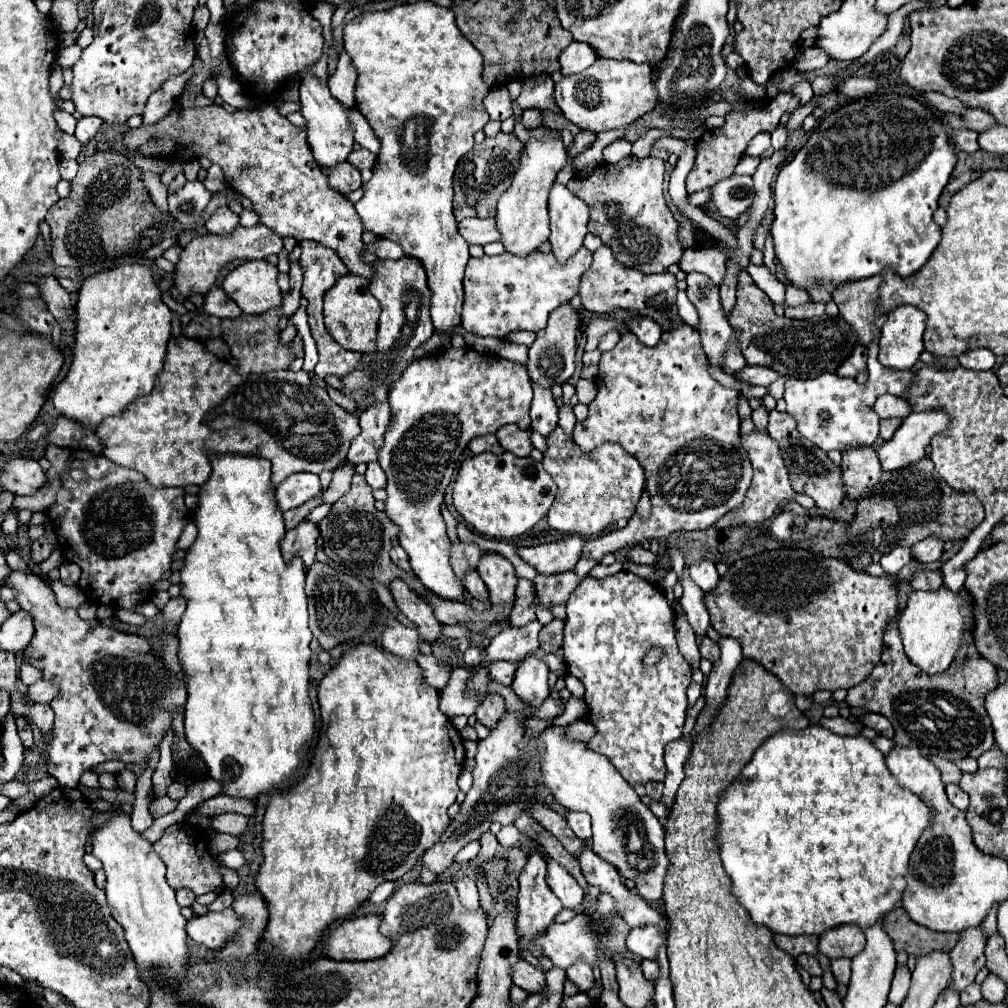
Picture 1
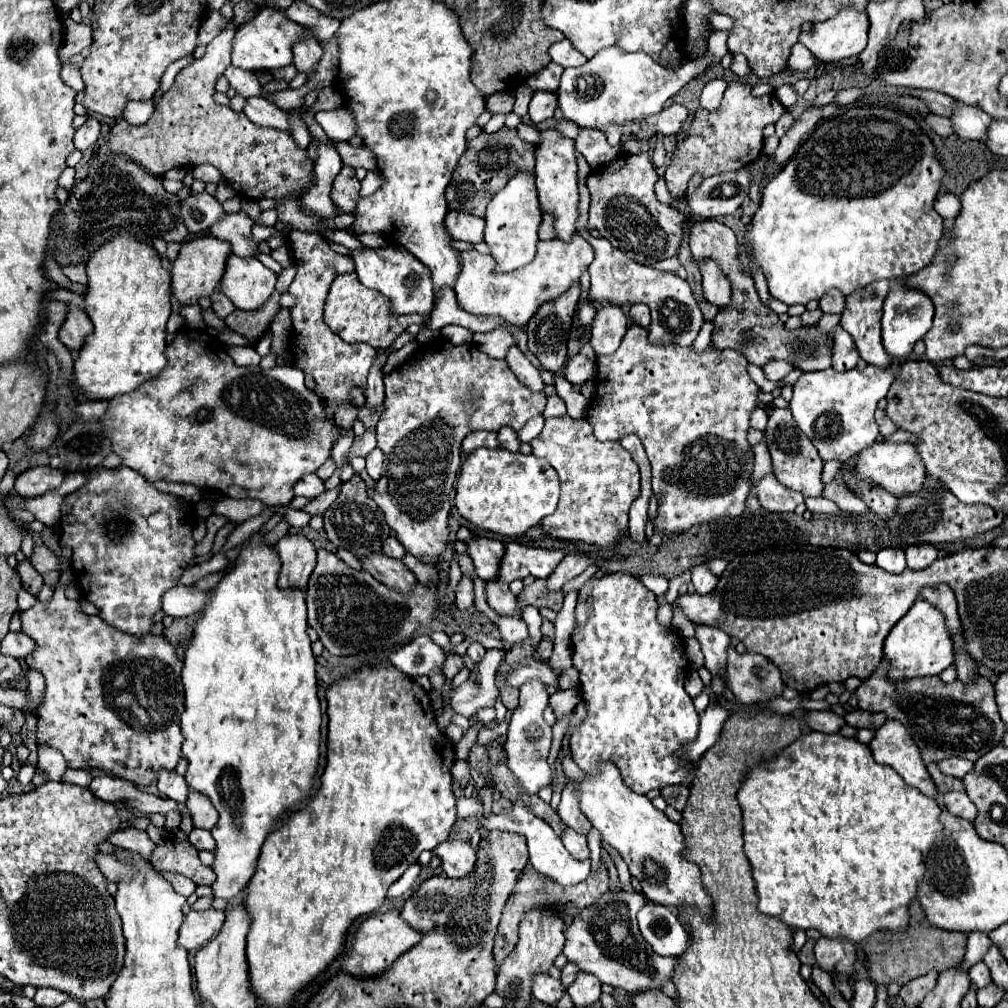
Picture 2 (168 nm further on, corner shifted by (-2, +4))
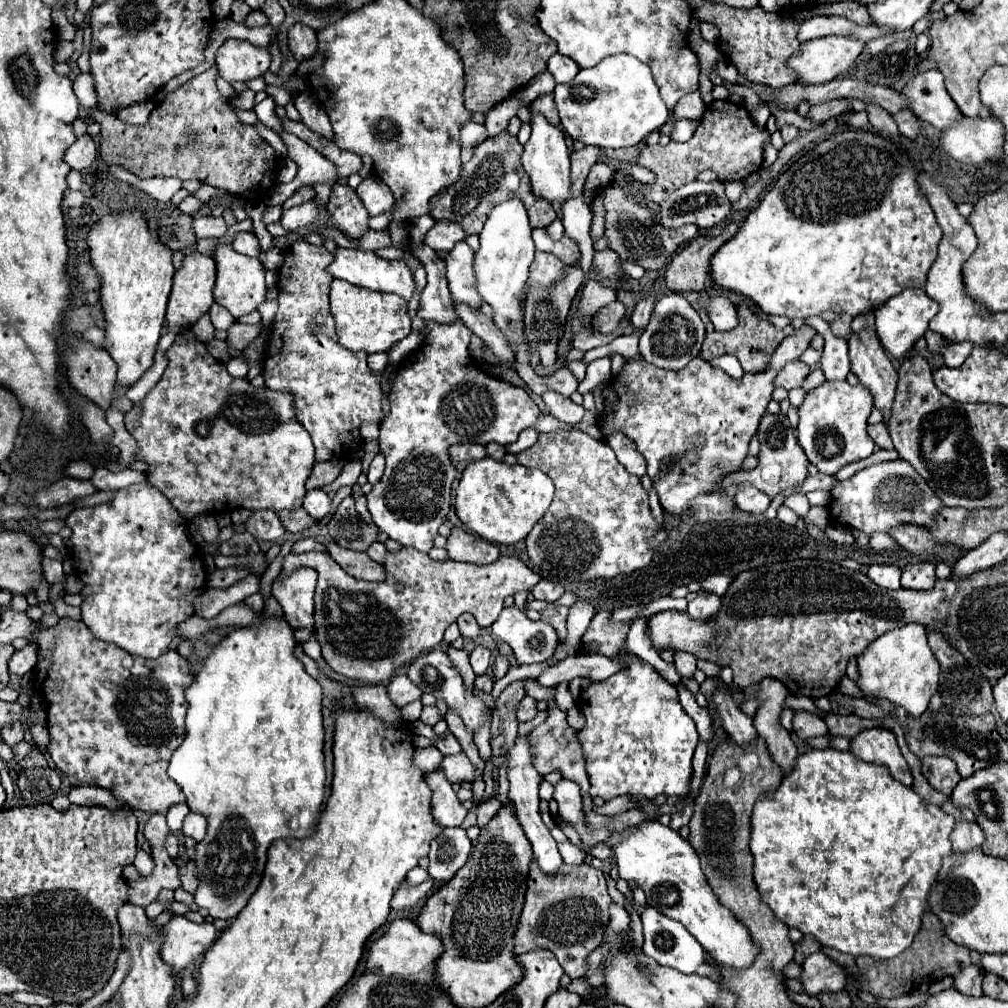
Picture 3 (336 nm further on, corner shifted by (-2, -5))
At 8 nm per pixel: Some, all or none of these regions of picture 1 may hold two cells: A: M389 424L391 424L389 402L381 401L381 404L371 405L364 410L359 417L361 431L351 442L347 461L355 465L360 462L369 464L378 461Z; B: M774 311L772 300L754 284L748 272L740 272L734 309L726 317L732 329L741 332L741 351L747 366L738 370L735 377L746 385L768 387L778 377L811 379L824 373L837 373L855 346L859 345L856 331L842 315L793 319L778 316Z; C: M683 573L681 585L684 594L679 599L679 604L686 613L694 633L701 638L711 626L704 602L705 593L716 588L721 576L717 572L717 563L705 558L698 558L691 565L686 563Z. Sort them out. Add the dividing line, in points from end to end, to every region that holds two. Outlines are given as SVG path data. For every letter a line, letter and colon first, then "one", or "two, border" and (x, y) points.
A: one
B: two, border (747, 365), (754, 364), (771, 367), (781, 376)
C: two, border (689, 565), (689, 577), (704, 593)

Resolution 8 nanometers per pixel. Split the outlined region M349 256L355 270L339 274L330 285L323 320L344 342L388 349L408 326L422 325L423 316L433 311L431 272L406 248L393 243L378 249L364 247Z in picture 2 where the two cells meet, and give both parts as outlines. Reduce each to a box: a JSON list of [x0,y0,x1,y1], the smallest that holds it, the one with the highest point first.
[[350,243,434,317],[323,272,423,350]]

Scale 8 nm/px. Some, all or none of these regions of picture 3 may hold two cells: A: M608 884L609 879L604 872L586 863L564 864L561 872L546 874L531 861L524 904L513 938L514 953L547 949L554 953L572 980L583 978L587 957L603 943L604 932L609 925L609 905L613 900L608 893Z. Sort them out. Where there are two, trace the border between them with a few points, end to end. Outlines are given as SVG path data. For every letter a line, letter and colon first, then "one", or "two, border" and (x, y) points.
A: one

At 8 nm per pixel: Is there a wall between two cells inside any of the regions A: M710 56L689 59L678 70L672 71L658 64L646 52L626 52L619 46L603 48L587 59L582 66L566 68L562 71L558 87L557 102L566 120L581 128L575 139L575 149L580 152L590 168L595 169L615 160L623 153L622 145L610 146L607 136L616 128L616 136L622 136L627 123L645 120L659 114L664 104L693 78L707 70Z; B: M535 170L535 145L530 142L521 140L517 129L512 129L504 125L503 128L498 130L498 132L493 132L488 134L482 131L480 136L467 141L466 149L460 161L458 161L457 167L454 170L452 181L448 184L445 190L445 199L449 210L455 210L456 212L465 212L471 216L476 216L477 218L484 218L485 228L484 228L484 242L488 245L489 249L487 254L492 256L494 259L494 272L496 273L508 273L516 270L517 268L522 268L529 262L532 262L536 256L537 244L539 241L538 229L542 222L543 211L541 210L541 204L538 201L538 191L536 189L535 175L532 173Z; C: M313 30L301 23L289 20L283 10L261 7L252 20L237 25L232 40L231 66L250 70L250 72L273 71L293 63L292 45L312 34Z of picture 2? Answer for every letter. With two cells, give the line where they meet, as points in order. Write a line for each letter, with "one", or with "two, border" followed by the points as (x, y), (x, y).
A: two, border (581, 129), (599, 129), (607, 135)
B: two, border (531, 172), (520, 171), (516, 173), (486, 204), (484, 217)
C: one

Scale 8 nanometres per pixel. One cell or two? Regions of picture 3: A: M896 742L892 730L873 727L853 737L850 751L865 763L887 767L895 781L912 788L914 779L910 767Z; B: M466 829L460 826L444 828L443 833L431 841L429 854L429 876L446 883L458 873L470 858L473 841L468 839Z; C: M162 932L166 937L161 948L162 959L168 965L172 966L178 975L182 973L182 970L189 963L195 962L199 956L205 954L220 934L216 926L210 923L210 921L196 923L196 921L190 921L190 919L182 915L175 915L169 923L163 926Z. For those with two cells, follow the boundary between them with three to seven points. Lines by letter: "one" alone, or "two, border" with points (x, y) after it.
A: one
B: one
C: one

